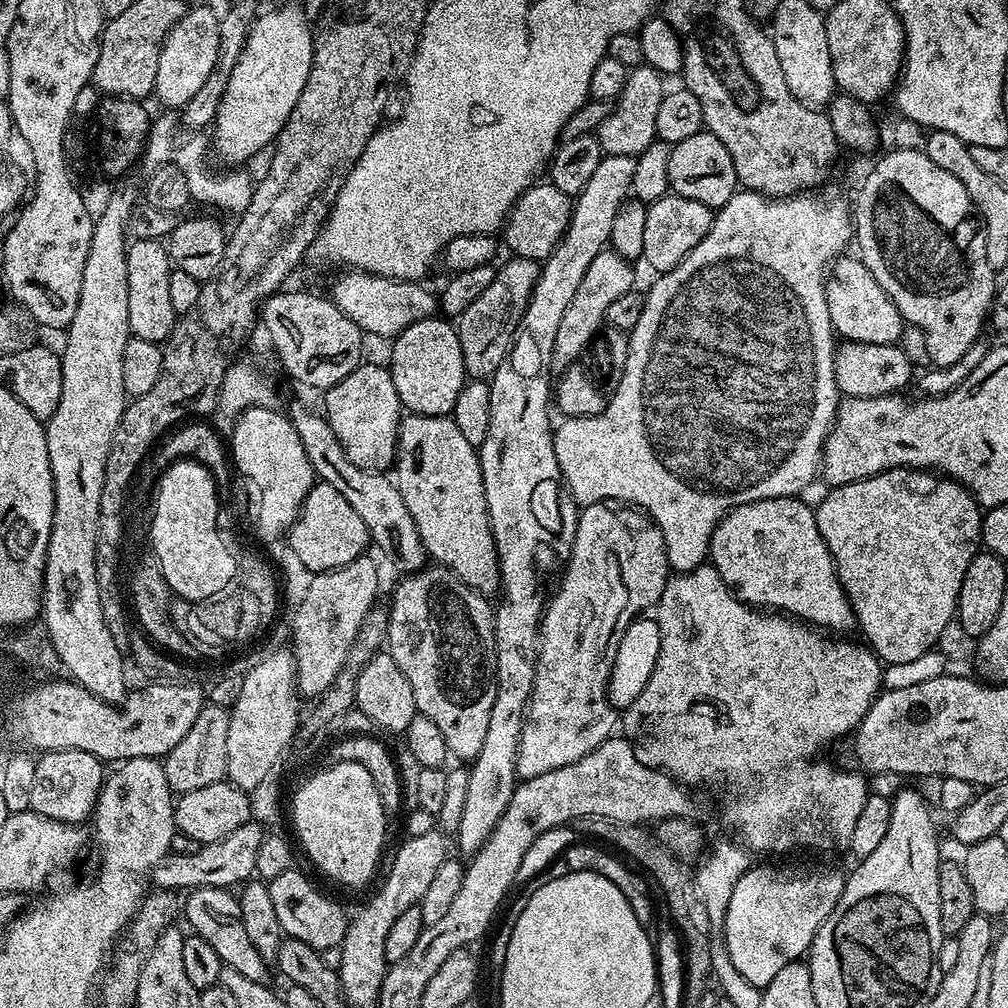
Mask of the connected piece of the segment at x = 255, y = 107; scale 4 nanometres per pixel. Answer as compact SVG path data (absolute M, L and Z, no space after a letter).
M292 4L264 12L253 21L210 128L211 151L228 163L225 165L247 165L244 163L267 144L269 147L286 126L290 110L310 78L312 34L310 20Z

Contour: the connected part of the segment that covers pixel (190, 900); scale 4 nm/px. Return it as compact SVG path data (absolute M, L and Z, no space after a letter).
M195 888L191 889L182 904L182 914L192 926L191 931L213 946L214 952L225 964L225 967L238 971L252 982L265 984L269 981L269 963L262 958L254 944L247 937L246 930L236 913L239 911L237 897L227 889Z

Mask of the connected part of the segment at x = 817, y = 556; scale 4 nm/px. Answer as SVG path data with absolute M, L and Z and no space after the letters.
M779 496L778 498L766 498L758 502L746 502L742 506L732 508L724 515L716 524L716 529L712 534L712 546L710 549L710 563L713 568L718 570L718 574L722 578L722 582L726 582L726 586L732 589L732 593L738 599L746 604L751 604L753 608L761 610L771 610L781 614L787 614L797 620L803 620L821 630L827 630L832 634L848 634L856 628L856 616L852 613L852 607L848 601L848 595L844 592L843 586L836 573L836 567L832 561L830 550L826 546L826 542L822 538L822 534L818 530L818 522L813 505L807 504L804 498L800 496Z

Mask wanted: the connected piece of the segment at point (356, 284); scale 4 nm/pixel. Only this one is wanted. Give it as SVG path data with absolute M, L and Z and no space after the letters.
M344 270L341 272L344 273L332 284L330 298L338 306L338 310L342 310L342 314L346 314L346 318L350 318L357 324L360 331L369 337L388 336L387 338L395 338L402 334L402 330L406 330L406 326L414 326L414 322L430 320L437 315L437 293L435 291L431 292L428 288L423 288L425 286L423 283L414 280L393 280L390 276L373 276L370 272L359 270Z

